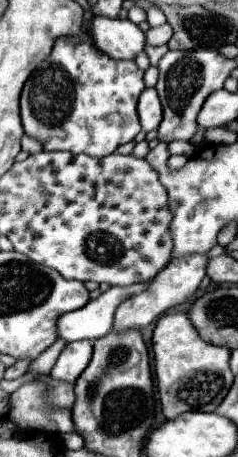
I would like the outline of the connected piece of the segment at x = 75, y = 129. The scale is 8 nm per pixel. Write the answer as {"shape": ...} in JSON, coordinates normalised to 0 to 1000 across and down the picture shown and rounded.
{"shape":[[[256,81],[231,90],[214,120],[130,160],[88,204],[88,265],[105,295],[155,304],[189,330],[366,335],[382,344],[441,344],[500,317],[542,313],[592,287],[576,256],[576,212],[609,195],[601,155],[567,133],[466,129],[357,81]]]}

